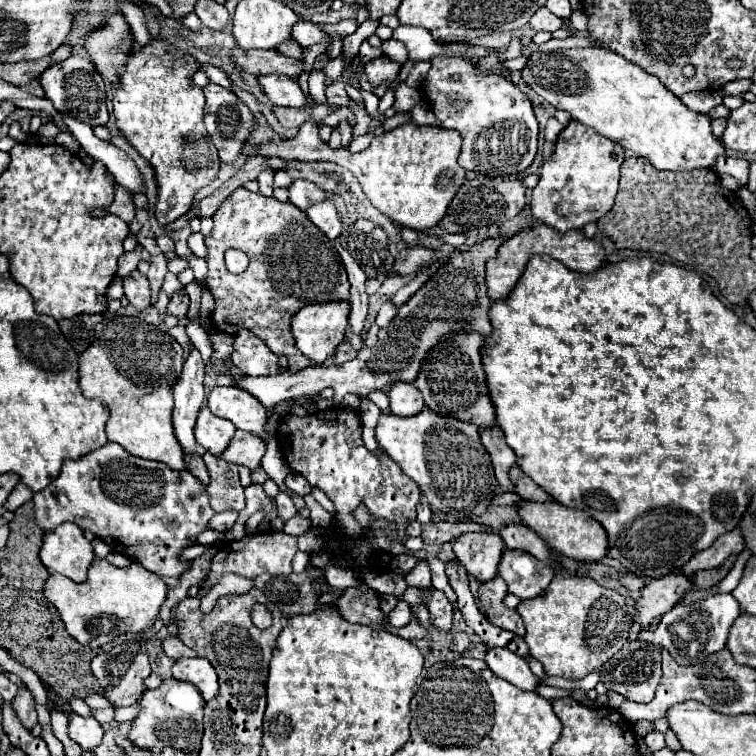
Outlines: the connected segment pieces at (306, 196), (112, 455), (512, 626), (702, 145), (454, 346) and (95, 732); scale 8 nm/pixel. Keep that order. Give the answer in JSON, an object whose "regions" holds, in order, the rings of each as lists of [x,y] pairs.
{"regions":[[[[296,179],[290,187],[288,187],[288,195],[290,195],[290,203],[294,203],[298,209],[306,209],[312,203],[318,203],[322,199],[334,199],[334,205],[338,207],[338,211],[342,213],[342,232],[341,235],[348,235],[350,227],[348,224],[348,215],[346,215],[346,205],[344,201],[334,195],[334,193],[326,193],[322,189],[318,189],[314,183],[304,181],[304,179]]],[[[106,443],[104,447],[76,461],[66,459],[60,477],[52,481],[46,489],[34,493],[34,515],[44,531],[50,531],[64,521],[76,523],[82,531],[84,529],[92,531],[106,545],[110,545],[112,551],[136,559],[148,571],[158,573],[162,577],[178,579],[188,567],[188,563],[182,563],[178,559],[178,553],[184,547],[192,545],[196,535],[208,527],[208,521],[214,515],[214,511],[210,509],[204,487],[188,471],[166,469],[164,463],[134,457],[126,453],[122,447],[118,447],[116,443]]],[[[496,575],[494,579],[486,581],[480,585],[478,589],[478,601],[488,617],[488,621],[500,629],[506,629],[518,637],[524,637],[524,623],[518,615],[518,611],[508,609],[504,605],[504,595],[508,593],[506,583],[502,581],[500,575]]],[[[578,47],[534,51],[522,69],[522,79],[552,107],[568,111],[572,119],[596,129],[600,135],[610,137],[624,149],[636,151],[640,157],[648,159],[660,171],[692,171],[698,167],[712,167],[716,157],[724,155],[724,145],[712,135],[710,119],[706,115],[690,111],[674,93],[670,93],[662,85],[658,77],[638,69],[634,63],[630,63],[628,59],[610,49]]],[[[452,331],[448,339],[442,339],[442,343],[436,343],[436,347],[426,353],[414,381],[424,397],[426,407],[460,421],[470,421],[478,427],[496,425],[494,407],[488,395],[486,375],[480,361],[482,343],[484,337],[478,335],[478,331]]],[[[68,711],[68,735],[84,751],[92,751],[100,743],[104,731],[94,717],[80,717],[80,715]]]]}

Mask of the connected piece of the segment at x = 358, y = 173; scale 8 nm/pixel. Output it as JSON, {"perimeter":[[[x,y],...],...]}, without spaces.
{"perimeter":[[[308,121],[302,125],[302,129],[298,131],[298,135],[294,139],[272,137],[272,141],[264,143],[256,153],[262,157],[280,157],[280,159],[298,159],[298,161],[334,161],[354,173],[354,177],[360,181],[366,197],[378,211],[382,211],[386,217],[390,217],[396,225],[424,231],[424,229],[438,225],[438,219],[442,219],[442,215],[446,215],[446,207],[450,205],[450,199],[456,195],[458,187],[464,181],[466,171],[458,165],[460,151],[462,151],[462,139],[460,139],[458,131],[444,129],[444,127],[430,127],[430,125],[414,125],[412,121],[400,125],[384,135],[376,135],[372,139],[372,143],[368,145],[368,149],[364,149],[360,153],[350,153],[348,149],[332,151],[328,147],[328,143],[320,141],[316,123]]]}

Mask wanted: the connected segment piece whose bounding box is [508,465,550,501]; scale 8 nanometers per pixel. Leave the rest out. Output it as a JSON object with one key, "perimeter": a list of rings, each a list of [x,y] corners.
{"perimeter":[[[518,465],[510,467],[508,477],[514,485],[514,493],[520,495],[522,499],[526,499],[526,501],[550,501],[550,495],[546,495],[546,491],[542,491],[542,487],[538,487],[532,479],[526,479],[526,475],[522,475]]]}

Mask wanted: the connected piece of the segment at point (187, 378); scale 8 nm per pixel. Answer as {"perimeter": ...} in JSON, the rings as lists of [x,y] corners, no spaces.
{"perimeter":[[[192,349],[190,357],[184,363],[184,371],[174,385],[174,411],[172,411],[172,425],[174,435],[184,451],[184,455],[204,455],[206,451],[194,443],[194,419],[198,415],[198,409],[202,407],[206,395],[202,387],[202,379],[206,375],[206,365],[198,353],[198,349]]]}

